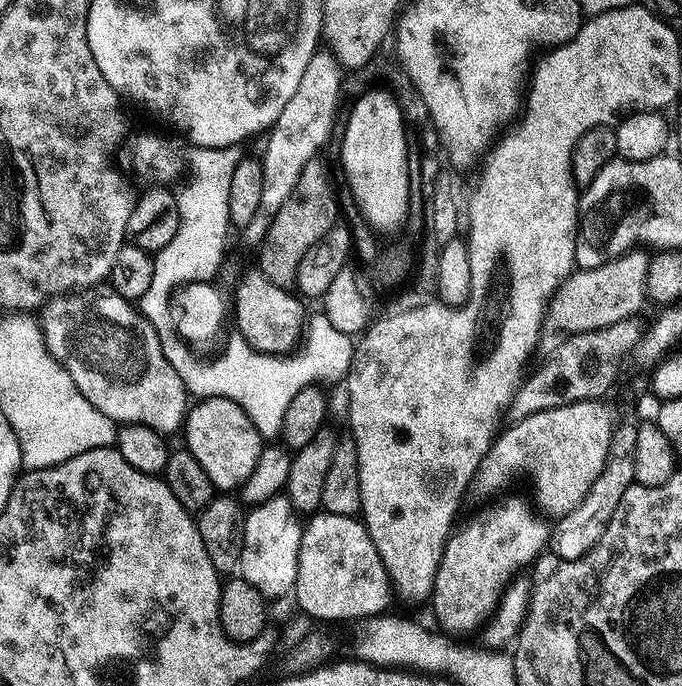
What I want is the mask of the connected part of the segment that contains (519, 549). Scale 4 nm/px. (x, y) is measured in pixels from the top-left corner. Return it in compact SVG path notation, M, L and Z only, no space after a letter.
M504 496L478 509L461 528L459 525L452 532L444 547L430 597L432 612L445 633L457 634L478 628L495 611L514 572L526 564L531 565L549 547L550 524L543 518L531 499Z

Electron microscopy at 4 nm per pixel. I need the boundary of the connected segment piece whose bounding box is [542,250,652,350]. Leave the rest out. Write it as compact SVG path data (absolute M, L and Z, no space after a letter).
M644 250L623 252L618 258L597 268L581 268L560 285L560 289L548 303L548 313L544 315L542 333L543 347L554 350L566 338L574 334L586 334L614 326L623 320L631 320L646 304L646 272L650 270L652 256Z

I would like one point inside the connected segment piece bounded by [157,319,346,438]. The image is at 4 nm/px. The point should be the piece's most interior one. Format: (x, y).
(263, 383)

